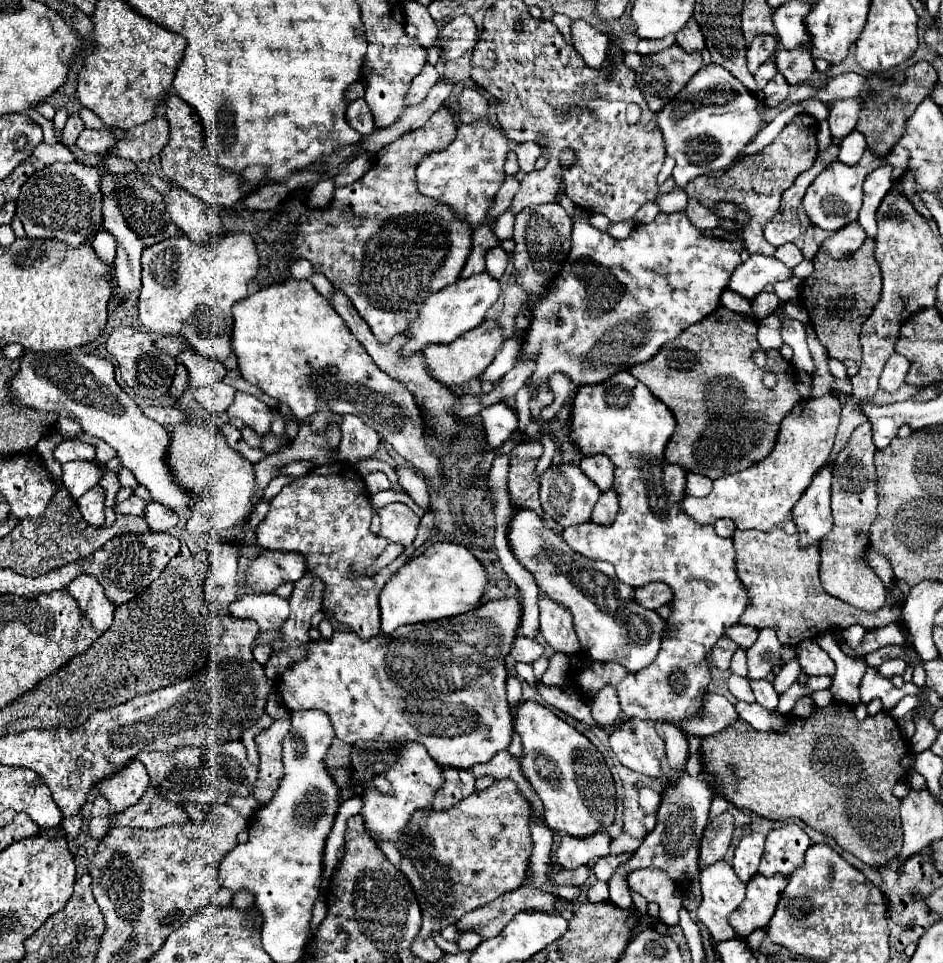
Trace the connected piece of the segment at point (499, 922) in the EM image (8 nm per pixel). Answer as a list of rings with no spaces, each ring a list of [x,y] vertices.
[[[531,867],[525,871],[525,881],[521,887],[465,915],[465,919],[457,923],[459,931],[475,929],[477,933],[483,935],[483,939],[489,939],[499,935],[503,927],[521,911],[545,911],[545,913],[555,911],[559,897],[553,895],[551,891],[533,887],[533,879],[529,877],[531,877]]]

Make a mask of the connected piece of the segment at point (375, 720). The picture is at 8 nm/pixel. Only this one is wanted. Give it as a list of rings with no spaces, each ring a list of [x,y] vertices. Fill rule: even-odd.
[[[499,599],[459,617],[403,625],[391,635],[377,635],[369,641],[361,641],[353,631],[337,629],[333,637],[313,641],[307,657],[283,671],[277,689],[289,711],[325,711],[331,717],[335,735],[345,743],[353,745],[359,739],[413,739],[423,743],[437,763],[453,769],[471,769],[477,763],[489,761],[495,753],[509,749],[511,743],[513,717],[505,697],[505,657],[519,623],[519,599]]]

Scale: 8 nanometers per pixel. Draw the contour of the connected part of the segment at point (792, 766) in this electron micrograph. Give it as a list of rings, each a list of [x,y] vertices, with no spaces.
[[[833,701],[829,707],[817,709],[811,719],[789,717],[789,731],[785,731],[785,735],[759,733],[749,723],[739,719],[721,733],[701,739],[703,767],[715,777],[715,781],[721,783],[719,791],[727,801],[739,809],[753,811],[773,821],[797,817],[811,829],[831,835],[845,851],[853,853],[873,869],[895,861],[903,847],[899,817],[901,799],[893,795],[893,787],[907,775],[901,759],[907,757],[909,751],[909,741],[901,735],[897,721],[885,709],[875,717],[867,715],[859,721],[853,707],[841,701]]]

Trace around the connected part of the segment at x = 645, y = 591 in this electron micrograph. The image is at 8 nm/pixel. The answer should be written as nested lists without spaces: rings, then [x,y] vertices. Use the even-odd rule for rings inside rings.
[[[653,581],[653,583],[647,583],[645,587],[639,587],[635,591],[635,597],[643,607],[659,609],[661,605],[665,605],[673,599],[673,591],[669,585],[661,583],[661,581]]]

